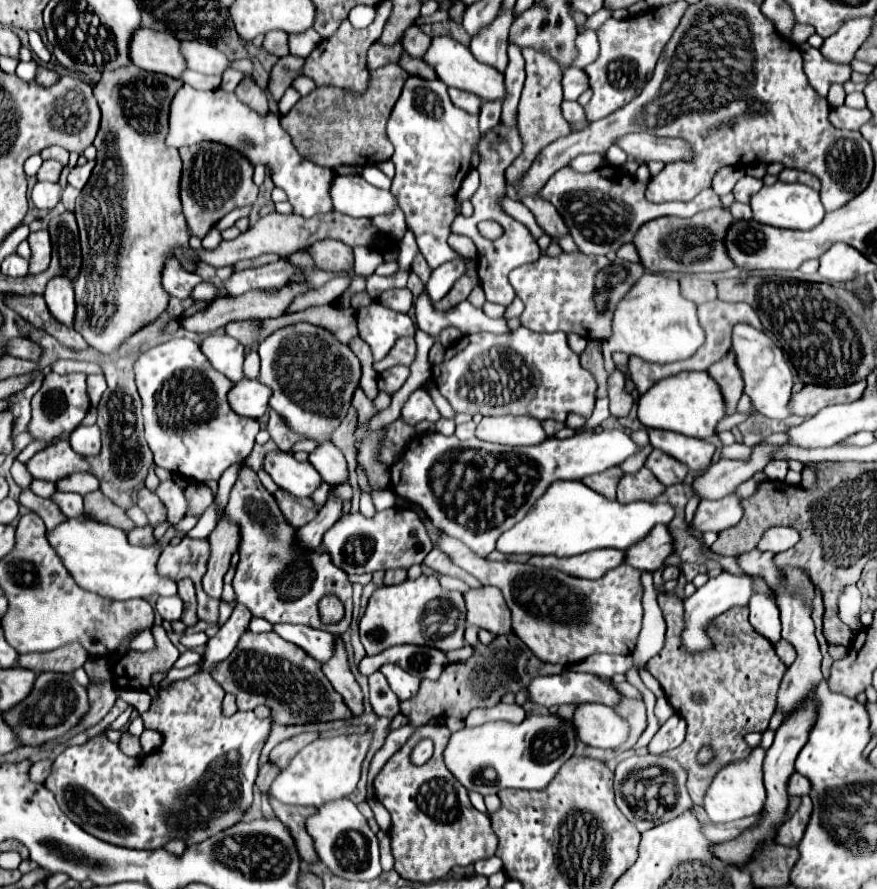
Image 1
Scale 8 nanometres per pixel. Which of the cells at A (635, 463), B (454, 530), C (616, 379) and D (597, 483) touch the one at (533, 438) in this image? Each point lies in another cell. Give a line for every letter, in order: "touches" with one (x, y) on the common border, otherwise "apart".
A: apart
B: touches (513, 446)
C: apart
D: apart

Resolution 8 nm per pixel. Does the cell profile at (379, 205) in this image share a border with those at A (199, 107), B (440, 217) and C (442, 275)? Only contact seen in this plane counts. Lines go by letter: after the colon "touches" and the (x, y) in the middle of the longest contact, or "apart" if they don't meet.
A: touches (329, 194)
B: touches (395, 198)
C: apart

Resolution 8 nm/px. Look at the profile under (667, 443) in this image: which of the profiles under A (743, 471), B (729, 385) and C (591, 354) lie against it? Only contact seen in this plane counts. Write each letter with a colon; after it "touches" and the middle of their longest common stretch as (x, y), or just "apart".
A: touches (704, 469)
B: apart
C: apart

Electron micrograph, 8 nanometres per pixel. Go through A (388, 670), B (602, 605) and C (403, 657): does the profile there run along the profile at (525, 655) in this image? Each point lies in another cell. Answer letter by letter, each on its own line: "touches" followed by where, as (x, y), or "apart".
A: touches (415, 694)
B: touches (534, 653)
C: touches (439, 674)

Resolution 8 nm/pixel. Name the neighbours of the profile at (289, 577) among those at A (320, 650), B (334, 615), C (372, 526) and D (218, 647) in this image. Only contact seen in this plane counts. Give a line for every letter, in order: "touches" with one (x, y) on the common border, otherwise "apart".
A: touches (306, 625)
B: touches (319, 609)
C: touches (336, 565)
D: touches (245, 606)

